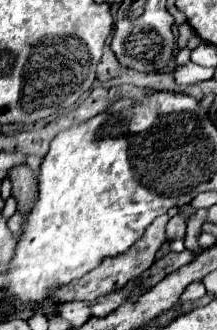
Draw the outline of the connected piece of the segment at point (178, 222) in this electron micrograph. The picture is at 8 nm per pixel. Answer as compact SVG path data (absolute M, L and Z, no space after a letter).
M181 214L173 216L173 218L167 222L167 238L169 238L169 240L179 240L179 238L183 238L183 236L185 236L185 228L187 228L185 216L181 216Z

